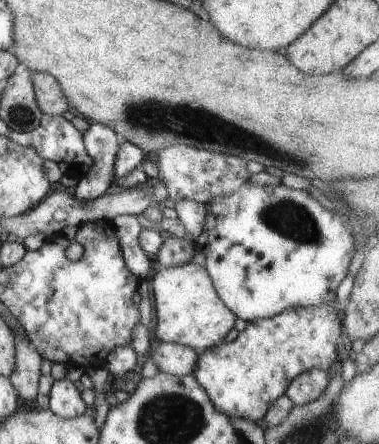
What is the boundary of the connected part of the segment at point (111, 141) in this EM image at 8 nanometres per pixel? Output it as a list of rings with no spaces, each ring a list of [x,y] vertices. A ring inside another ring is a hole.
[[[102,123],[91,124],[82,136],[85,151],[94,163],[90,172],[77,182],[73,197],[87,201],[100,196],[110,186],[115,154],[124,139]]]

